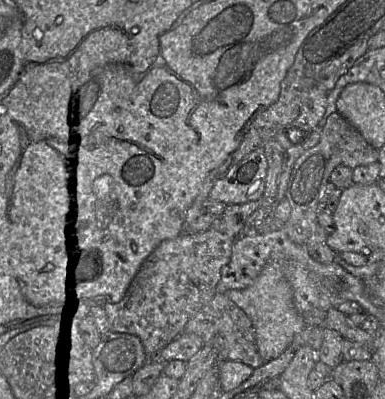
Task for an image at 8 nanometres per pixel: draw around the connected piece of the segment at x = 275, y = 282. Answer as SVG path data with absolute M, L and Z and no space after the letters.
M276 262L266 265L255 281L245 289L230 290L225 295L250 318L257 350L265 363L284 353L294 337L306 327L304 319L295 308L292 286Z

